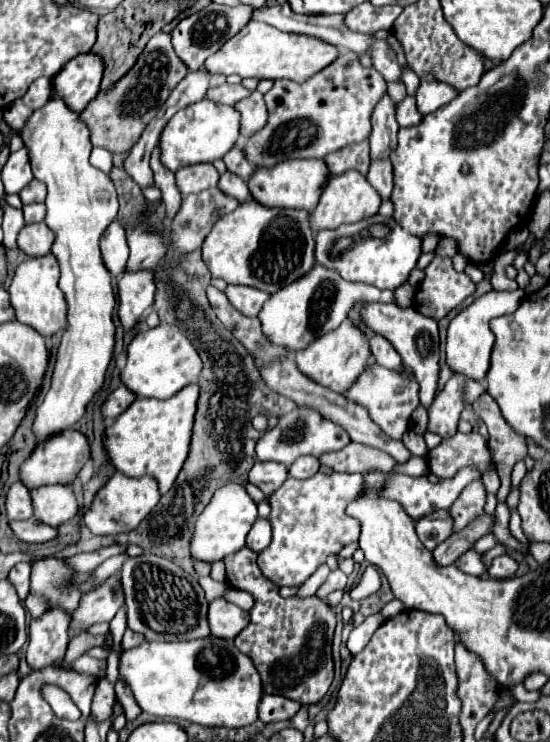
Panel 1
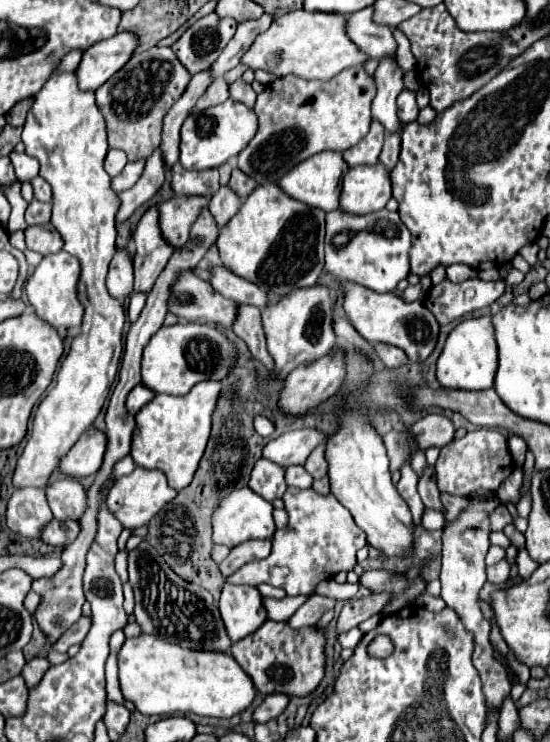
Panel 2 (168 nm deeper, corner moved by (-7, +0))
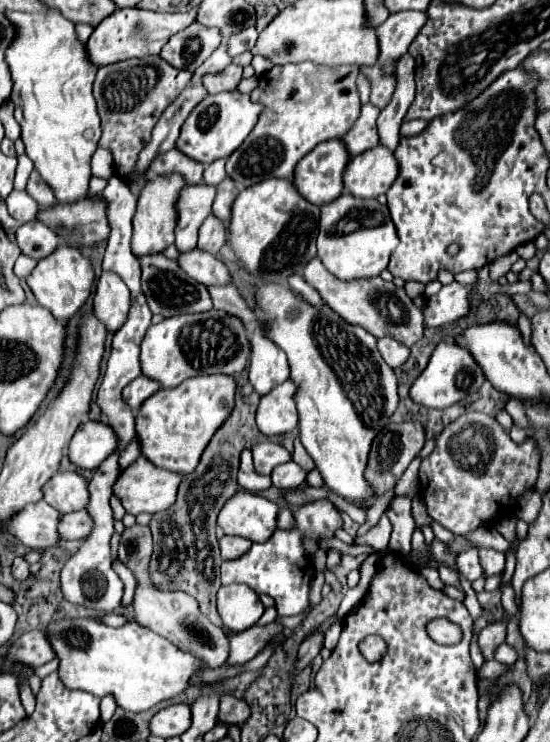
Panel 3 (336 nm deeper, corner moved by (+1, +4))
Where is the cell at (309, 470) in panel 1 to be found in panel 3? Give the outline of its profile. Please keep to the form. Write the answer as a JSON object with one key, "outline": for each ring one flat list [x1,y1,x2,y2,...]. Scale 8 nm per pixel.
{"outline":[[293,461,285,463,285,465,277,465,271,473,271,481,275,487,279,489,293,489,293,487,299,487,303,481,305,481,307,473]]}

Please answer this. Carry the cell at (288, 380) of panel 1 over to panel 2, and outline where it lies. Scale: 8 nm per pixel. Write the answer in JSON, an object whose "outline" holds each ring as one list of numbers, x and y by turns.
{"outline":[[237,305,237,317,233,321,233,333,241,337,255,359,269,369,269,353,265,347,265,335,261,325,261,309,253,305]]}

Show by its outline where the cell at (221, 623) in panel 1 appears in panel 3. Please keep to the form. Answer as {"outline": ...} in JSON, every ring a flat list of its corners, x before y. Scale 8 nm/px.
{"outline":[[223,585,217,593,217,611,227,629,241,633,259,621,265,607,251,587]]}

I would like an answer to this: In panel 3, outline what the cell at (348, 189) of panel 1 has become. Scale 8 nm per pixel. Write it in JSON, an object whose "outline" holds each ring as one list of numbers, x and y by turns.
{"outline":[[377,145,349,159,343,175,343,191,359,199,377,199,391,187,395,177,397,161,393,151]]}

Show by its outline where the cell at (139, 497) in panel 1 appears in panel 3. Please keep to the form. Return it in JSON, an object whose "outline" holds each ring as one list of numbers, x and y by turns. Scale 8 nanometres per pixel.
{"outline":[[143,455,131,463,115,481,113,485,113,495,121,501,121,505,125,507,127,513,131,515,139,515,139,513,157,513,157,511,165,511,175,503,175,495,177,495,177,487,179,487,181,475,179,473,171,473,165,469,155,467,153,463,149,463]]}

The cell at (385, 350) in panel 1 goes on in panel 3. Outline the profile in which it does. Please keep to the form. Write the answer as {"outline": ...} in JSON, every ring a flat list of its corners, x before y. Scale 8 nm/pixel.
{"outline":[[383,337,377,341,377,349,383,357,383,361,389,365,389,367,401,367,407,357,409,357,409,347,405,347,403,343,391,339,391,337]]}

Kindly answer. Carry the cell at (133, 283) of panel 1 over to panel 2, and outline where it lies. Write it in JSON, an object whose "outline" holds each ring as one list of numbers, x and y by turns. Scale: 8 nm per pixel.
{"outline":[[151,205,139,219,135,233,135,291,149,293,159,273,165,269,173,247,163,239,159,229,159,205]]}

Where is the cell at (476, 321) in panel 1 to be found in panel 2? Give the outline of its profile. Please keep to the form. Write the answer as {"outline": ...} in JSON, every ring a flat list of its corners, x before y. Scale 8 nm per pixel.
{"outline":[[479,317,459,323,447,337,445,347,437,359,437,381,445,389,483,391,493,387,497,371,497,343,493,339,491,317]]}

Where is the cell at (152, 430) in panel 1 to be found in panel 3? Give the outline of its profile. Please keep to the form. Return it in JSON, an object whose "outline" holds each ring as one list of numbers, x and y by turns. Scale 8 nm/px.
{"outline":[[201,375,187,379,181,387,153,393,135,415,141,455,161,469,177,471,181,475,191,473,199,463,205,445,231,413,235,391,235,381,229,375]]}

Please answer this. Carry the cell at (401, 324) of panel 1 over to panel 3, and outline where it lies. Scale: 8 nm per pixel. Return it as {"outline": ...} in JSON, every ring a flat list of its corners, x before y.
{"outline":[[317,257,307,263,303,275,305,275,307,283,313,285,321,293,323,301,333,311,337,311,341,315,341,319,345,319,347,323,355,323,359,327,365,327,365,331,369,331,375,337,393,337,393,339,405,343,407,347,411,347,413,343,417,343,417,339,421,339,423,313,411,301,411,297,405,293,405,289,399,289,393,283,383,281,381,277,341,281,335,275,331,275]]}

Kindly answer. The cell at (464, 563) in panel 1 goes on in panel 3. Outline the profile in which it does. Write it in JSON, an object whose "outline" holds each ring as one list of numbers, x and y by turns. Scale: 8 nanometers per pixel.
{"outline":[[479,549,479,563,485,571,485,577,501,573,505,567,505,555,493,549]]}

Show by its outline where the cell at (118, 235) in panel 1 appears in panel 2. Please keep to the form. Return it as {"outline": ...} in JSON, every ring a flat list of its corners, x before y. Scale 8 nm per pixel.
{"outline":[[117,249,115,257,109,265,107,275,107,289,113,299,127,299,133,293,133,263,129,255,125,255,125,249]]}

